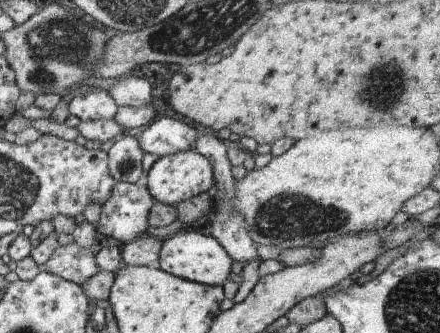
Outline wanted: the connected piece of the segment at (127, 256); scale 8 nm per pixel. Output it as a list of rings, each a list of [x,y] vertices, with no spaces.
[[[144,234],[129,241],[121,248],[123,265],[126,266],[150,266],[158,268],[158,255],[162,249],[163,240],[158,236]]]

